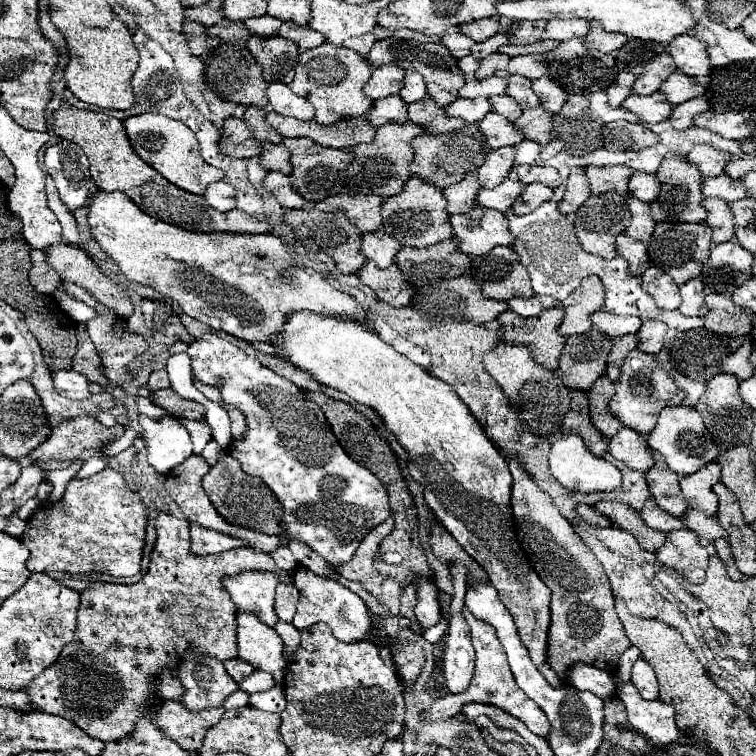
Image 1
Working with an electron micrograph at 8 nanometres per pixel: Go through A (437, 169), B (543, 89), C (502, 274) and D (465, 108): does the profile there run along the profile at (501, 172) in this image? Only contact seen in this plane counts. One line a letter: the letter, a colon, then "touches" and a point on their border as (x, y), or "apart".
A: touches (484, 161)
B: apart
C: apart
D: apart

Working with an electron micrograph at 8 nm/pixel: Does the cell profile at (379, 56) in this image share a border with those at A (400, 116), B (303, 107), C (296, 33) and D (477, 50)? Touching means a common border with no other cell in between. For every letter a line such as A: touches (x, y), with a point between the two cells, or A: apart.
A: apart
B: apart
C: apart
D: apart

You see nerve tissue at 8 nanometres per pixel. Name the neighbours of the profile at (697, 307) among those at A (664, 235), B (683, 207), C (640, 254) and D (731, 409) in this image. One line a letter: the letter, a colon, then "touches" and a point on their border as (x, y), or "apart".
A: touches (688, 280)
B: apart
C: apart
D: apart

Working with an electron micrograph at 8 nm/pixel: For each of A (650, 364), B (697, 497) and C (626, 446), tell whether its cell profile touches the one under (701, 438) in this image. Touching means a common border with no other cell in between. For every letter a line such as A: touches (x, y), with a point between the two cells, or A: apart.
A: touches (658, 417)
B: touches (698, 469)
C: touches (646, 443)

